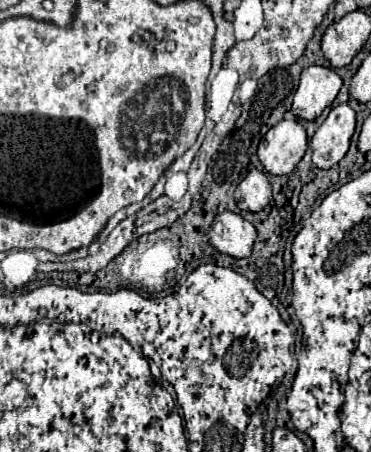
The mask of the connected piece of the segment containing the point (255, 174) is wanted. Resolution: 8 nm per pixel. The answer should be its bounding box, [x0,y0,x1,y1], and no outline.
[234,169,272,213]

